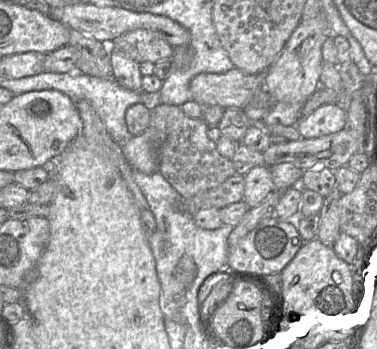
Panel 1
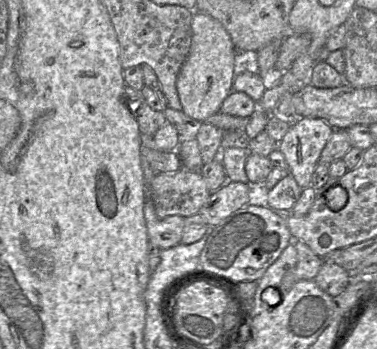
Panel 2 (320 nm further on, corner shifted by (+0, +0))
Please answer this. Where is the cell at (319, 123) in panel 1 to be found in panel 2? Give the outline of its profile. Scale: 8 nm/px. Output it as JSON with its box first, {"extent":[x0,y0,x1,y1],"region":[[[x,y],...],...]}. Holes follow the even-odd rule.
{"extent":[277,118,334,188],"region":[[[320,118],[294,120],[277,144],[288,164],[288,172],[301,188],[310,186],[321,152],[334,128]]]}

